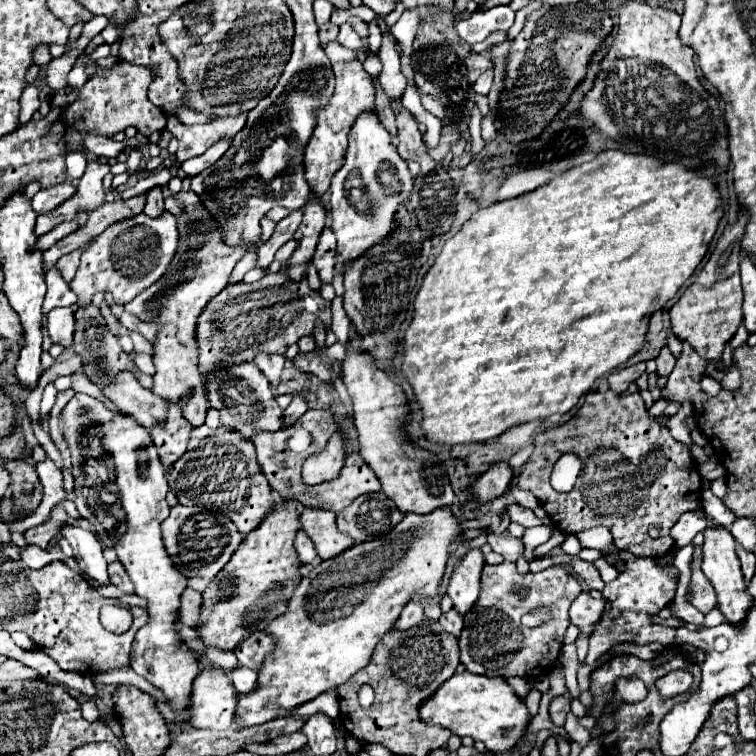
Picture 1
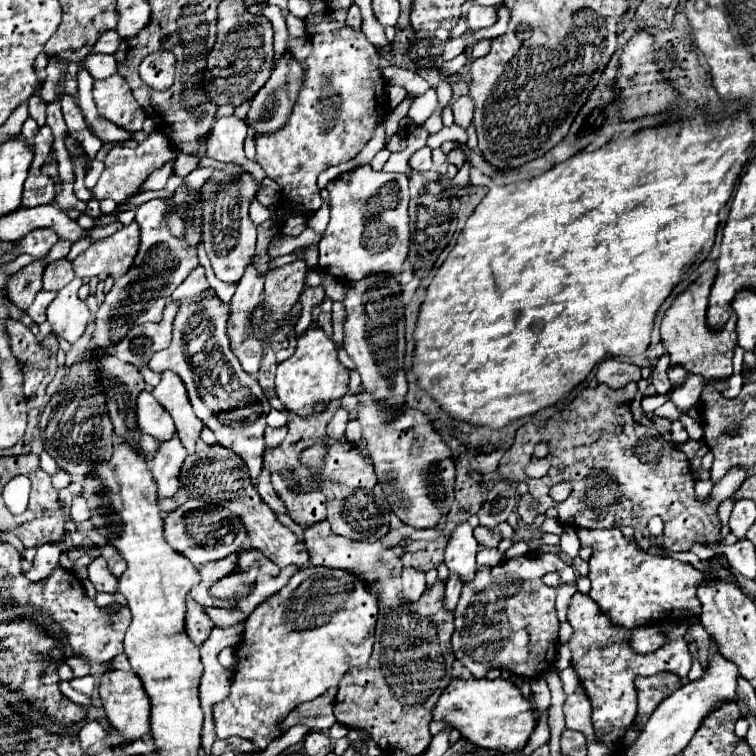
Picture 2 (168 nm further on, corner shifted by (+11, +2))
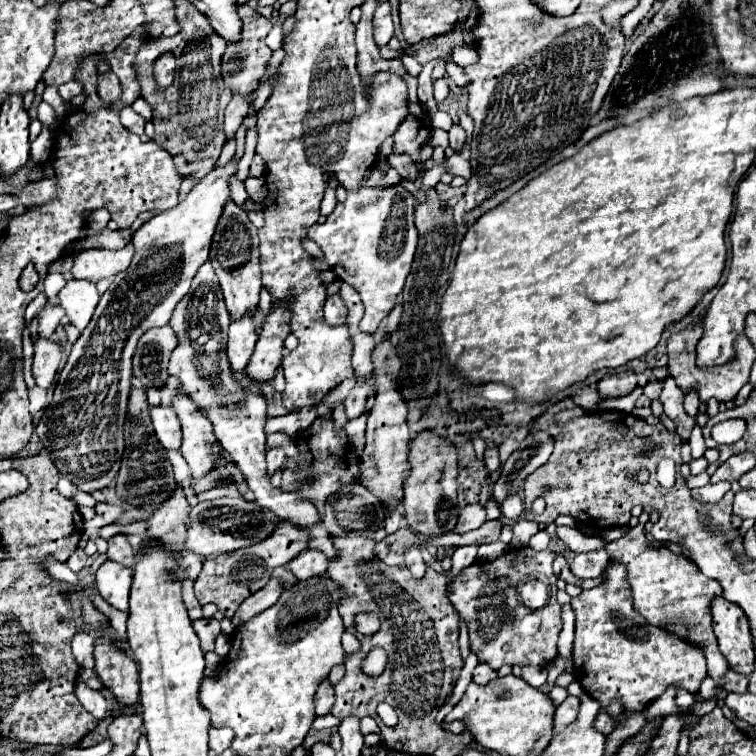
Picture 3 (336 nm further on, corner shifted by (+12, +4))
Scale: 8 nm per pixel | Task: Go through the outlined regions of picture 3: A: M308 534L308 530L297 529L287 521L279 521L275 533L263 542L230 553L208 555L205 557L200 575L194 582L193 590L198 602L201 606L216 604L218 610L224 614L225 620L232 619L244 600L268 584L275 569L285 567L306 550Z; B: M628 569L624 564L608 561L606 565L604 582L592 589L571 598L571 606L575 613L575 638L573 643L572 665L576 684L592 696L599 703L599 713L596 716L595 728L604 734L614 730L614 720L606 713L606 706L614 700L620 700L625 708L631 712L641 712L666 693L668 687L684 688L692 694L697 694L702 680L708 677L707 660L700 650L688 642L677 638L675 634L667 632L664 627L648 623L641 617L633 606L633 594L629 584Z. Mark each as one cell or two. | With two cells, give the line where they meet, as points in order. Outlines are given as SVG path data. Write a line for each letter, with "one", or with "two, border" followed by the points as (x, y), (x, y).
A: one
B: one

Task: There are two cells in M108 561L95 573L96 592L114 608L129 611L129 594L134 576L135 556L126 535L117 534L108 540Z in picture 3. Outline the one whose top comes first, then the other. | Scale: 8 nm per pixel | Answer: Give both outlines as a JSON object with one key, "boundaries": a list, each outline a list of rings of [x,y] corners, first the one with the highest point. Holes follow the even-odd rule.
{"boundaries":[[[[117,534],[117,536],[112,536],[107,543],[108,552],[106,552],[106,556],[108,556],[108,559],[119,562],[123,566],[135,566],[135,556],[138,555],[138,552],[135,552],[135,549],[132,548],[126,535]]],[[[108,560],[95,573],[96,592],[114,608],[129,611],[129,594],[134,576],[133,567]]]]}

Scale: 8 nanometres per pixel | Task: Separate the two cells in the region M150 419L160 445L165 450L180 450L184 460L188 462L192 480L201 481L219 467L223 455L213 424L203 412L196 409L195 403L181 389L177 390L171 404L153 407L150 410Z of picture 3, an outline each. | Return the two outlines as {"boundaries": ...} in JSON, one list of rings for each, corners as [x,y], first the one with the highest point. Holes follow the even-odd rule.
{"boundaries":[[[[181,389],[171,401],[182,427],[180,453],[190,467],[192,480],[201,481],[220,465],[222,450],[212,422],[196,409],[195,403]]],[[[158,405],[150,410],[155,436],[165,450],[180,450],[183,434],[180,419],[171,405]]]]}

